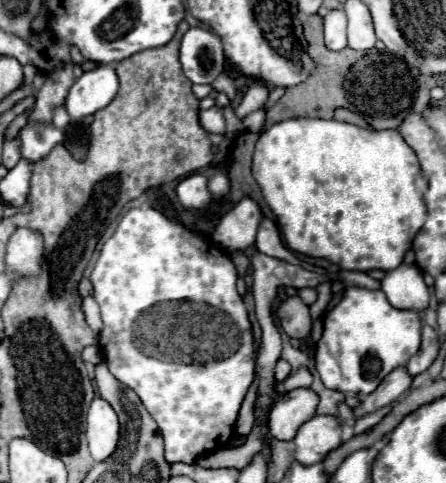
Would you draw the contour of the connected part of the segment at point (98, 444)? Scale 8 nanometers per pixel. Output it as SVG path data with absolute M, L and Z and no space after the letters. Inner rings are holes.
M94 396L88 408L86 438L90 454L96 462L106 460L116 450L118 428L118 416L114 408L102 396Z

